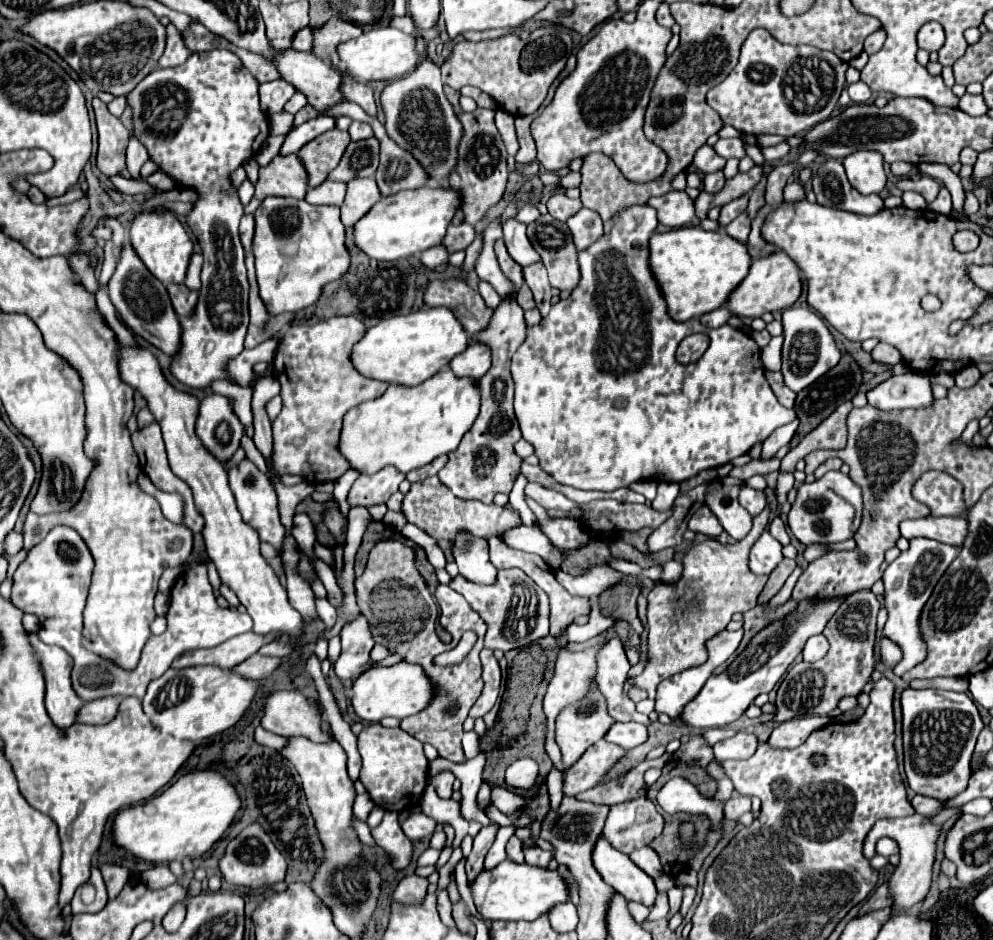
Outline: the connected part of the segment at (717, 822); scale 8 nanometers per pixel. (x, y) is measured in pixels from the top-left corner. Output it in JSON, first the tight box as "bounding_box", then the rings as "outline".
{"bounding_box":[658,777,724,872],"outline":[[[684,777],[670,779],[658,793],[658,803],[668,814],[687,812],[706,814],[711,819],[711,830],[705,844],[689,860],[688,866],[696,872],[700,870],[706,857],[722,837],[721,828],[724,818],[724,804],[713,797],[703,796],[694,783]]]}

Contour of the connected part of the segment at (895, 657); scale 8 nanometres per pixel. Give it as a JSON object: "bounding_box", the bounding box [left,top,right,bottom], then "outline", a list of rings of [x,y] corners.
{"bounding_box":[878,637,902,669],"outline":[[[882,637],[878,647],[880,647],[880,663],[886,665],[888,669],[892,669],[900,661],[900,657],[902,657],[900,647],[894,641],[888,641],[888,637]]]}

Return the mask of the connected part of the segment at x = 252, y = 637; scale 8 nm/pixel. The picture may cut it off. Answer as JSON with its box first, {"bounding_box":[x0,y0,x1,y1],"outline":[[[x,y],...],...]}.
{"bounding_box":[172,633,278,669],"outline":[[[244,633],[244,635],[236,635],[224,643],[220,643],[220,647],[212,647],[212,649],[196,649],[194,653],[184,653],[180,655],[176,661],[172,661],[174,669],[184,669],[188,665],[220,665],[222,669],[232,669],[234,665],[242,663],[244,659],[248,659],[250,655],[254,655],[264,643],[274,641],[278,635],[256,635],[256,633]]]}

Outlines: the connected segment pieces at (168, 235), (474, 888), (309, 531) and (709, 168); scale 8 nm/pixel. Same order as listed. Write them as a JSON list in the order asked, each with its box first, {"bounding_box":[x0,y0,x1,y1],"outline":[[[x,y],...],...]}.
[{"bounding_box":[130,211,192,285],"outline":[[[154,211],[138,215],[130,227],[130,245],[136,249],[136,255],[144,261],[146,269],[164,285],[182,283],[186,277],[186,267],[192,255],[192,241],[178,221],[178,217],[170,211]]]},{"bounding_box":[468,859,568,921],"outline":[[[510,859],[498,863],[492,869],[482,869],[476,881],[468,883],[476,911],[488,921],[532,921],[540,915],[546,915],[554,903],[568,901],[568,889],[560,875],[550,869],[518,865]]]},{"bounding_box":[292,513,316,553],"outline":[[[296,513],[294,525],[292,525],[292,537],[296,537],[298,545],[306,553],[312,553],[316,533],[314,533],[314,525],[312,525],[312,521],[310,521],[310,517],[306,513]]]},{"bounding_box":[692,145,726,175],"outline":[[[702,145],[702,147],[696,151],[692,165],[698,169],[698,173],[708,175],[708,173],[722,171],[724,165],[726,165],[726,159],[720,157],[720,155],[716,155],[710,145]]]}]

